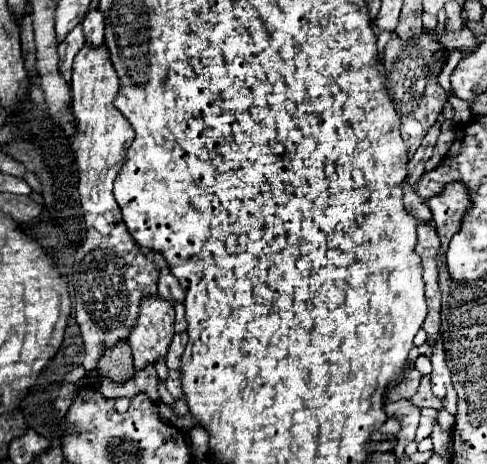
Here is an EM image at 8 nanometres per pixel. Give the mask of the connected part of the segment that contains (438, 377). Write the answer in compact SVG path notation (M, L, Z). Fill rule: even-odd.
M437 339L437 343L433 345L433 355L431 355L431 363L433 363L433 373L431 373L431 391L435 397L441 399L443 407L455 415L455 401L457 401L457 393L451 385L451 373L445 365L445 353L443 353L443 343L441 339Z

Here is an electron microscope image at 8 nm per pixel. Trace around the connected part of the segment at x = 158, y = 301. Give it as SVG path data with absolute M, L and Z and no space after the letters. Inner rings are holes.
M147 297L141 301L139 319L129 337L137 371L165 359L175 333L173 319L175 309L169 301L161 297Z

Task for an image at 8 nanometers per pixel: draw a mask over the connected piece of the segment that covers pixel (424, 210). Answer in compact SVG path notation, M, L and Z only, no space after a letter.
M405 183L403 185L403 205L411 217L415 217L419 223L431 223L431 211L427 203L421 201L421 197L415 193L415 185Z

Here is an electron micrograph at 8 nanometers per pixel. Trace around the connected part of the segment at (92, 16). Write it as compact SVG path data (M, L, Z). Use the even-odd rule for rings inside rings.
M99 9L89 11L83 19L83 35L85 43L91 47L103 45L103 13Z

